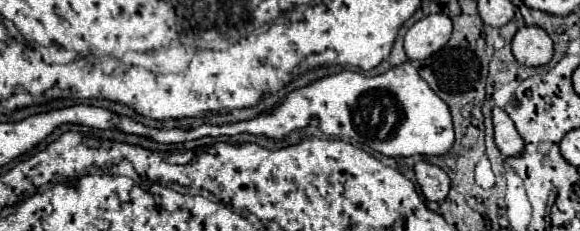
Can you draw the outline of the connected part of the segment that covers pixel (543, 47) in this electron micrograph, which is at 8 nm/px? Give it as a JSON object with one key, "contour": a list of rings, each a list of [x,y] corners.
{"contour":[[[530,25],[516,31],[512,39],[512,55],[518,63],[538,67],[552,59],[552,39],[542,27]]]}

